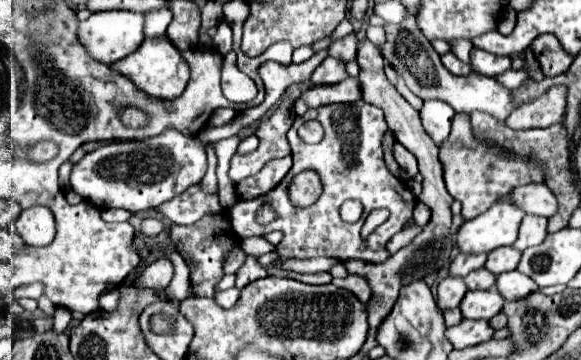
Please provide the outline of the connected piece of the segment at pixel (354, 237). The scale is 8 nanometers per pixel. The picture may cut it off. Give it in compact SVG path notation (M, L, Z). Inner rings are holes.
M362 100L358 104L320 106L320 108L308 110L302 118L296 118L294 126L288 130L288 140L290 140L292 158L294 158L292 170L286 174L286 180L282 180L282 184L278 188L274 188L274 192L270 192L266 198L260 196L258 200L236 202L228 210L228 218L230 218L234 234L238 238L248 238L248 236L262 236L262 234L268 234L274 230L282 230L284 238L276 248L276 252L280 254L278 260L328 256L328 258L336 258L342 262L354 260L354 258L364 260L364 262L374 262L374 264L384 262L388 258L386 242L406 226L406 222L408 222L408 218L412 218L412 210L416 206L416 196L412 194L408 184L404 180L400 180L398 176L394 176L384 164L380 138L386 130L388 128L386 128L382 110L372 104L366 104ZM308 120L316 120L322 124L324 140L320 144L306 144L298 138L296 130L300 128L300 124L304 124ZM302 170L316 170L316 174L320 176L320 182L322 182L320 198L312 206L306 206L306 208L294 206L288 196L288 186L290 186L292 178L296 174L300 174ZM346 200L360 200L364 206L362 218L354 224L346 224L340 218L338 210ZM266 204L274 210L276 218L270 224L260 224L256 220L256 214ZM374 208L390 210L390 218L382 226L378 226L366 240L362 240L360 230L364 226L366 216Z

